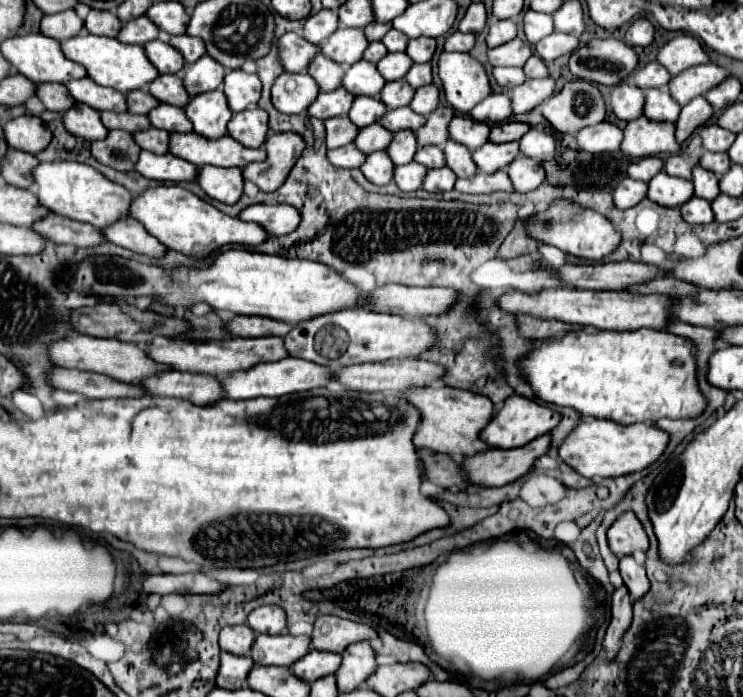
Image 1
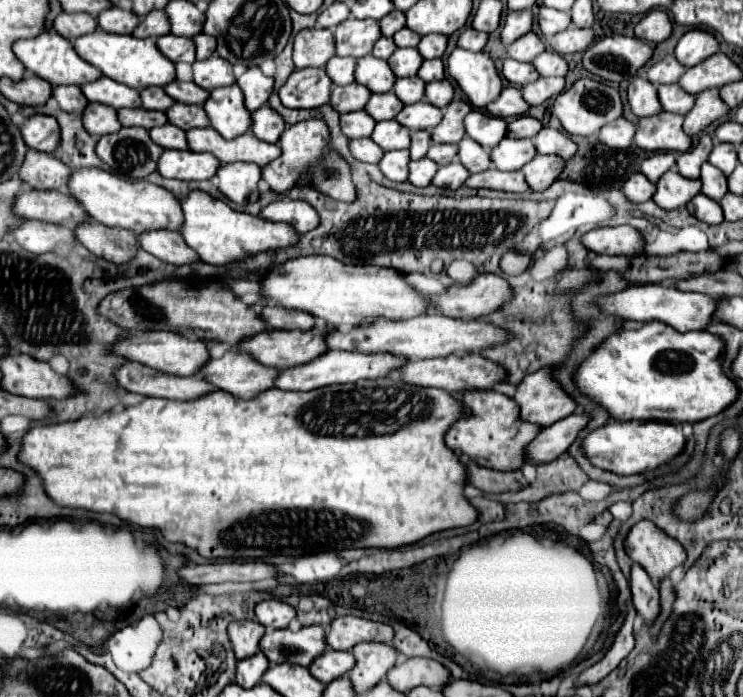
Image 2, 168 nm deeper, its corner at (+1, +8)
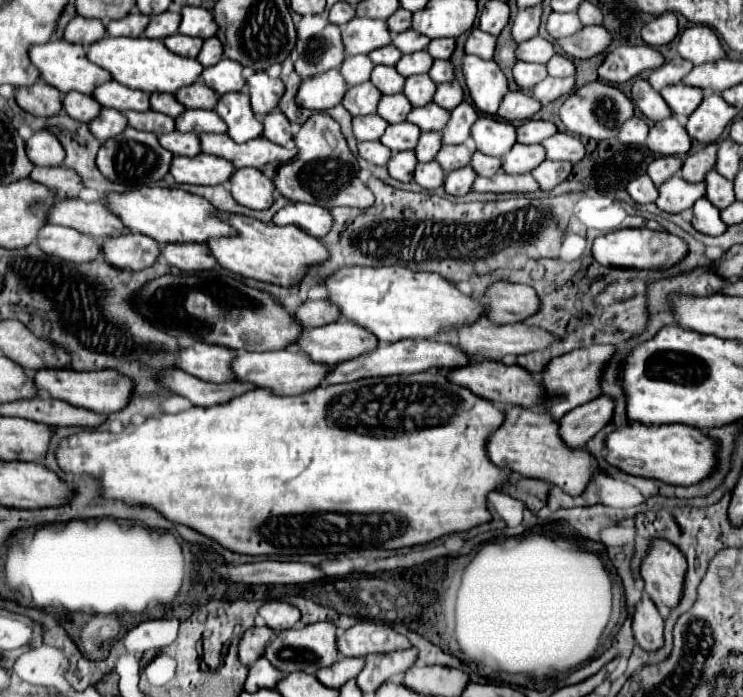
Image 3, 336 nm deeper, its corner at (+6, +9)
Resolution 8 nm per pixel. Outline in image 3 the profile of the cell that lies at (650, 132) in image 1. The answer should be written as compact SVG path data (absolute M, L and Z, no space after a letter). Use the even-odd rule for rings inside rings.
M669 117L651 127L647 147L661 155L687 155L691 149L691 137L675 117Z

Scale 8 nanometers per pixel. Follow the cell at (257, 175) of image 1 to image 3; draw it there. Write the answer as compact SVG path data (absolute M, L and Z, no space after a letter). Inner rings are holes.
M323 113L309 117L295 135L295 145L299 149L297 157L291 163L281 165L273 177L275 187L283 197L295 203L313 203L327 209L341 205L365 209L373 205L375 197L359 179L359 163L351 153L339 123L333 117L325 117Z

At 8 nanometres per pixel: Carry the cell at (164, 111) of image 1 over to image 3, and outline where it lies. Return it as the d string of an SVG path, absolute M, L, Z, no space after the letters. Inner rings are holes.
M187 109L181 117L175 119L177 129L181 133L225 133L227 125L217 117L213 111L201 111L201 109Z

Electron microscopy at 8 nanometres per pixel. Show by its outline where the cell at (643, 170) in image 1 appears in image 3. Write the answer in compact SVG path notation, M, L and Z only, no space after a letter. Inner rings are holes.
M657 157L649 169L647 169L647 175L651 177L651 181L659 187L663 185L667 179L671 179L673 175L677 175L681 171L681 165L683 165L683 159L681 157Z

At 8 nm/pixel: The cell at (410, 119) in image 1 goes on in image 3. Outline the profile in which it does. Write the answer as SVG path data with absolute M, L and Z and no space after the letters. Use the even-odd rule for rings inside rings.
M429 103L425 107L415 107L409 113L407 121L419 125L421 131L441 131L449 121L449 111L439 107L437 103Z

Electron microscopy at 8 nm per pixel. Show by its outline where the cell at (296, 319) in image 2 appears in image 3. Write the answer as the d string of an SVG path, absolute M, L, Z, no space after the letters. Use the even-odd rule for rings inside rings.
M305 301L295 313L295 317L303 327L309 329L309 327L323 327L337 321L341 317L341 311L335 303L329 301Z

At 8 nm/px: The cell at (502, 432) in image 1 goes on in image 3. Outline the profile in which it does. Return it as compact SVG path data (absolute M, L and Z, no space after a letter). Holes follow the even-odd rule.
M591 345L587 349L577 349L567 355L555 357L543 371L543 385L547 393L551 395L549 399L549 413L559 421L565 413L571 409L593 401L595 397L601 395L601 377L605 371L605 365L611 361L615 355L617 347L615 345Z

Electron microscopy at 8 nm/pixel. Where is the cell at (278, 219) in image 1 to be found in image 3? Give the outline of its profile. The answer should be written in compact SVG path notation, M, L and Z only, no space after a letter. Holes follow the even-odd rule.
M289 203L273 217L275 225L297 225L313 237L325 237L333 227L333 217L325 207L307 203Z

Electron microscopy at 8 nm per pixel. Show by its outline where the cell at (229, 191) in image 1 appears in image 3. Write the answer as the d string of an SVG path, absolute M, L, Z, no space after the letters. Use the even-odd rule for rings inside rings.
M237 169L229 181L229 187L235 201L249 209L269 209L273 205L273 179L259 169Z

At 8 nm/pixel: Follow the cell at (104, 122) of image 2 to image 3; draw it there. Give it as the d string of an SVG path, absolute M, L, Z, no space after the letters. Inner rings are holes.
M107 107L101 111L101 115L99 115L97 119L93 119L93 121L89 123L91 133L93 133L101 143L105 143L105 141L111 139L111 137L117 137L125 127L127 127L127 117L125 117L121 111L117 111L117 109L107 109Z

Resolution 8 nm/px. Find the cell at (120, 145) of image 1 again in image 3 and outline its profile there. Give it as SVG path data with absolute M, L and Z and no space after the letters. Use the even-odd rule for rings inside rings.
M127 127L121 135L105 141L97 155L97 167L101 169L101 173L109 181L121 183L131 189L151 185L151 183L165 179L165 175L169 173L171 161L173 161L173 153L169 153L167 149L159 145L157 135L147 133L147 131L137 131L133 127Z

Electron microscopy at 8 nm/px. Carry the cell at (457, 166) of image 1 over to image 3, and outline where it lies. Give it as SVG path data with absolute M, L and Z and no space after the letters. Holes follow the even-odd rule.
M475 151L473 153L473 159L471 159L471 167L479 175L483 175L483 177L491 177L491 175L495 175L501 169L501 159L489 157L489 155L483 155L483 153Z

